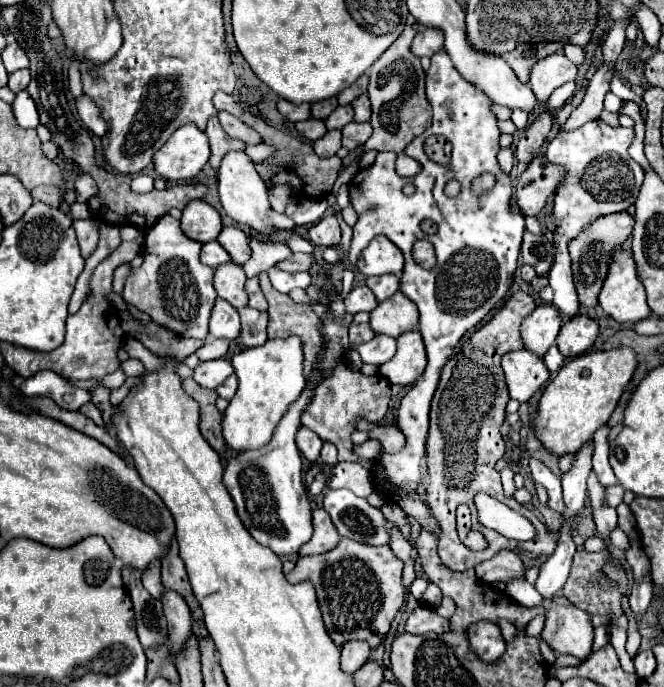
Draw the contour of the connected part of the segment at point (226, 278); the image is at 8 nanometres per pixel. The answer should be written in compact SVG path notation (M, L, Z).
M228 261L214 271L214 289L218 297L226 299L232 307L242 309L248 305L248 293L244 291L244 271L242 265Z

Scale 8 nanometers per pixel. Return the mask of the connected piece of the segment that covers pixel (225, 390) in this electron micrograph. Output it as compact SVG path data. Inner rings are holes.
M230 375L230 377L228 377L216 391L218 391L220 397L224 397L224 399L232 399L234 393L236 393L236 387L238 387L238 377L236 377L236 375Z

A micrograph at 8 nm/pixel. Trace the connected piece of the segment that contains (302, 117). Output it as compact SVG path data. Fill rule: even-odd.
M280 99L280 101L278 101L278 111L280 111L288 121L292 121L292 123L296 123L296 121L306 121L306 119L310 117L310 105L304 105L304 103L294 105L294 103L286 101L286 99Z

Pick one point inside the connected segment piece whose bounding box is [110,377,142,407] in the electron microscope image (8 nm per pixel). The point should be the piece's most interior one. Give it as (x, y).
(117, 395)

